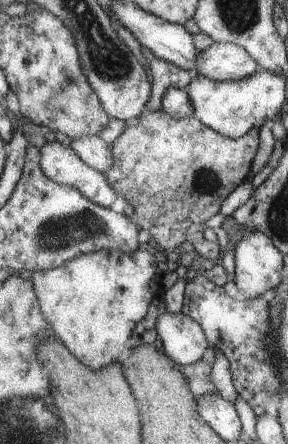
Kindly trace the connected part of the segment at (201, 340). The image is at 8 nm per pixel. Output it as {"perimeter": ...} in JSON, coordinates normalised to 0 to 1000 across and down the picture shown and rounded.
{"perimeter":[[[573,700],[542,721],[542,743],[559,786],[622,822],[691,815],[726,779],[701,732],[635,705]]]}

